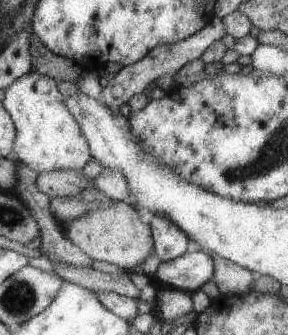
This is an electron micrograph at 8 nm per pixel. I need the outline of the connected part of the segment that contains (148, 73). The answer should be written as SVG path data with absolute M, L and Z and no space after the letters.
M212 18L204 28L196 32L192 37L186 38L182 42L176 42L172 45L160 44L152 48L145 58L142 58L136 64L128 65L122 68L118 74L110 76L108 86L103 88L100 102L104 102L114 114L125 113L126 105L132 96L144 93L146 88L152 87L158 78L162 76L173 76L179 72L184 65L189 64L191 61L201 59L202 54L208 50L210 44L222 40L223 36L227 34L224 24L220 18Z

